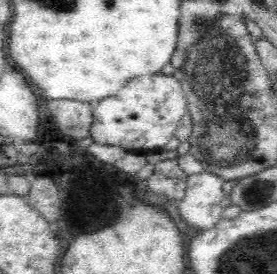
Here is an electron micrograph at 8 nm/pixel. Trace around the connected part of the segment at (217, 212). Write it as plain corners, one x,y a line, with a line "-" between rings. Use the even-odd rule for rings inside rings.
208,171
188,176
185,195
175,203
182,220
203,231
222,219
223,182
218,175

